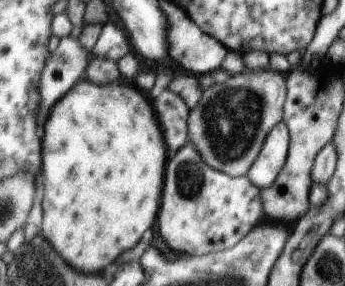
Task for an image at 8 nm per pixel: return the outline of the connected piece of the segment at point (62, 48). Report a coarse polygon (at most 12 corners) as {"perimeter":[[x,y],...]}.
{"perimeter":[[60,37],[40,75],[36,121],[84,76],[88,52]]}

